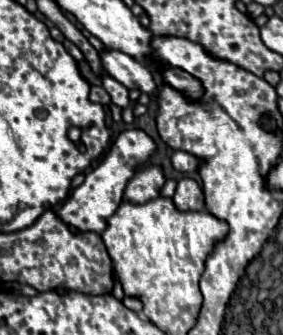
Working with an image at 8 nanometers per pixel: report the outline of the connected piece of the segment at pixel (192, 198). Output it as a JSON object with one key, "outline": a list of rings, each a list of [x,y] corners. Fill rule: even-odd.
{"outline":[[[180,179],[172,201],[180,211],[202,211],[204,209],[204,195],[202,195],[200,185],[194,179]]]}

